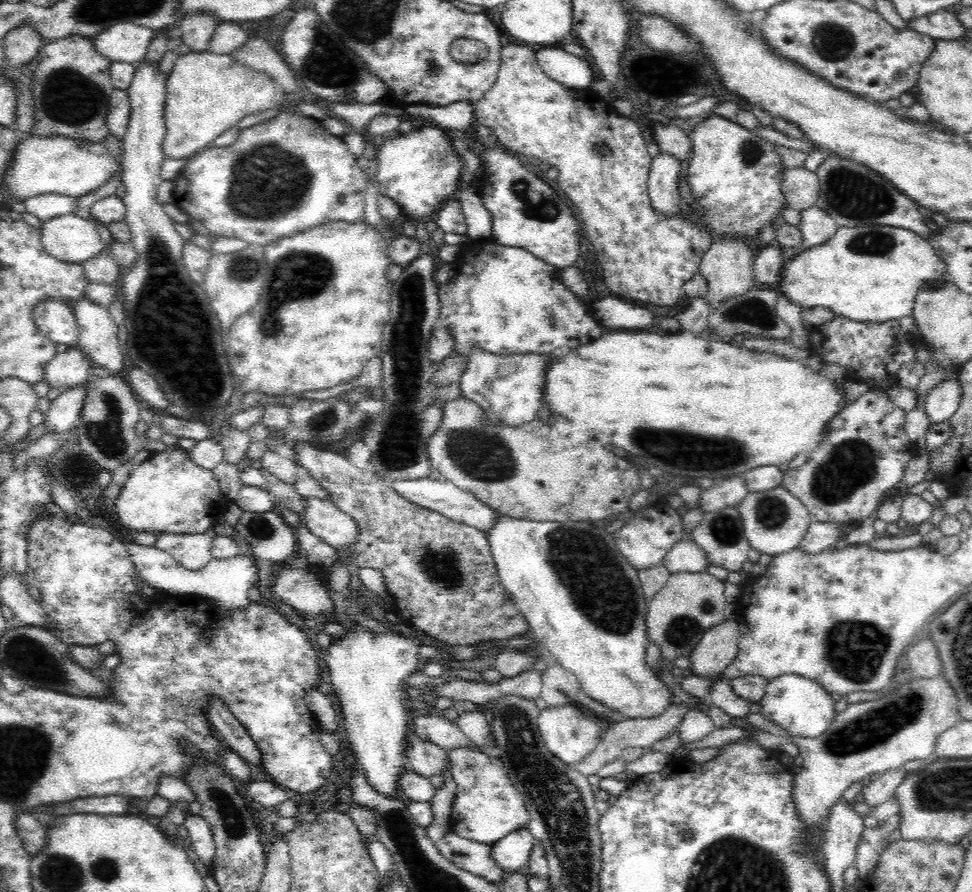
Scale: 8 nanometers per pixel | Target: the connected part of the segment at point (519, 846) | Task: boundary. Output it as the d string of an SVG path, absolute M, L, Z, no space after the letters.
M528 827L518 828L516 832L510 832L508 836L491 844L492 861L506 875L526 870L535 842Z

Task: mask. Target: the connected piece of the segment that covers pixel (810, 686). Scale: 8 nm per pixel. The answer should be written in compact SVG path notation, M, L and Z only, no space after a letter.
M783 674L769 679L766 692L759 702L761 706L759 713L768 722L787 730L792 737L812 738L824 734L832 724L837 715L834 702L830 692L815 680L800 675Z

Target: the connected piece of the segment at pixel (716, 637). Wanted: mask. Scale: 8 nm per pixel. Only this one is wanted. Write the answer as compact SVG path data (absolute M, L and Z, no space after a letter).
M736 618L707 630L689 657L693 674L708 678L722 675L739 652L739 638Z

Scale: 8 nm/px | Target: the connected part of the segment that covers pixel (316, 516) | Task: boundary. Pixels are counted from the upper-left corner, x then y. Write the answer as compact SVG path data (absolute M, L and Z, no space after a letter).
M306 498L304 502L306 509L302 522L322 542L333 546L337 552L344 552L350 544L356 542L360 527L346 512L328 500Z

